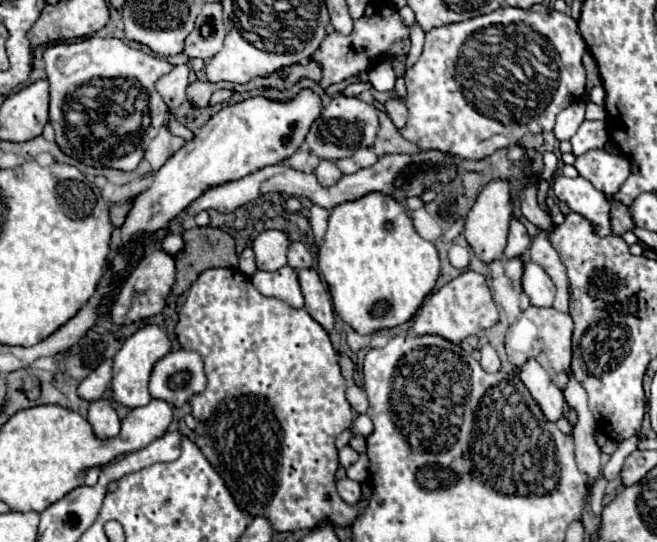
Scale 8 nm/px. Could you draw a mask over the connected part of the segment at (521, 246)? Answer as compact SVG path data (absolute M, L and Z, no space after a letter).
M512 220L510 222L510 234L508 234L508 246L504 250L506 258L514 258L514 256L522 256L526 252L526 248L530 246L532 238L528 236L524 224L520 220Z

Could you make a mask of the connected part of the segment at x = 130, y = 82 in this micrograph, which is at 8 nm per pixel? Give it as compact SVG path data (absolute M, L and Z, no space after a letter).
M92 36L68 44L52 44L44 52L44 64L50 82L50 124L54 126L60 150L86 166L134 170L142 160L146 146L166 120L166 114L160 114L164 102L156 92L154 82L170 72L172 66L166 60L144 54L138 48L130 48L126 42L112 36Z

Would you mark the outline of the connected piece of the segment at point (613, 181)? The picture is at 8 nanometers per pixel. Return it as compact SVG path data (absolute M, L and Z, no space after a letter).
M590 150L588 154L576 158L574 166L580 176L592 182L600 192L618 192L630 176L628 160L604 150Z

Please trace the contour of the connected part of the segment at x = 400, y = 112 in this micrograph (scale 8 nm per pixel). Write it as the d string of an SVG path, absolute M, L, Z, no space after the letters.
M388 98L388 100L384 102L384 106L386 106L386 112L388 112L388 116L392 118L392 122L394 122L398 128L402 128L402 126L406 124L406 118L408 118L408 112L406 112L404 102L398 100L398 98Z

